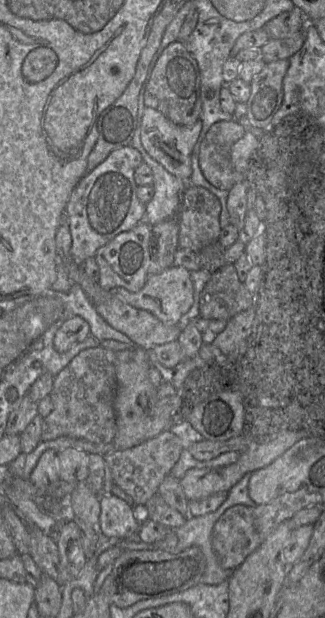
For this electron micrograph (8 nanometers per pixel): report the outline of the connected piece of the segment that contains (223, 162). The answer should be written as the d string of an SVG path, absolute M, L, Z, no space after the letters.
M236 120L219 121L208 130L201 142L199 166L206 180L214 187L229 191L235 184L245 180L230 161L231 148L250 127Z

